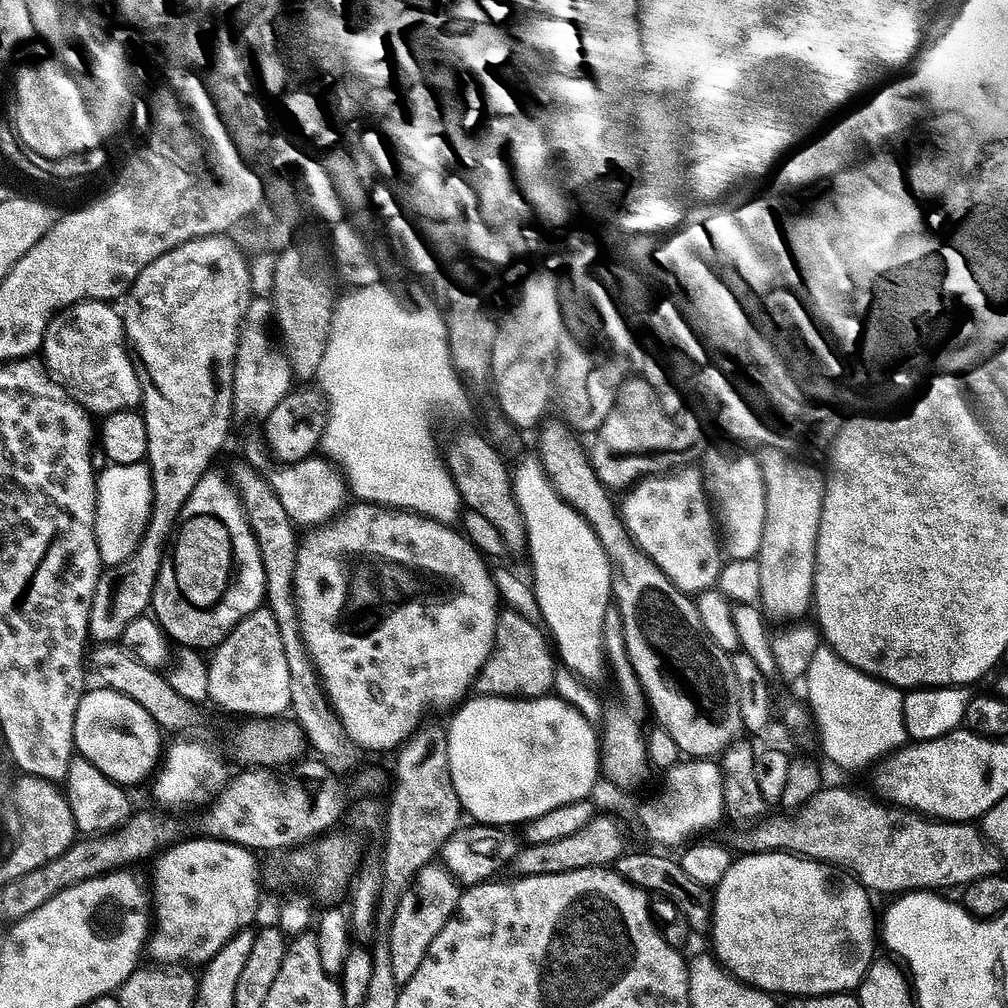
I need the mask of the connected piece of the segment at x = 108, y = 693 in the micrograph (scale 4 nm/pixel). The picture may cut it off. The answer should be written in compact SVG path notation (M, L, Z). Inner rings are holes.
M96 686L93 692L92 689L85 691L76 715L74 748L115 784L140 784L157 771L162 760L160 736L162 729L146 710L142 710L142 706L138 706L138 702L134 702L134 698L126 698L126 694L118 694L103 686Z

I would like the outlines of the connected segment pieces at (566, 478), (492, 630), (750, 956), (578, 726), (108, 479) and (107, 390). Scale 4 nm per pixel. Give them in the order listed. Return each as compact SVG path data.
M547 424L539 429L540 441L537 442L535 451L554 490L591 526L606 550L608 561L612 563L614 604L624 623L626 650L630 654L634 674L638 674L647 707L650 712L652 707L652 712L660 723L657 725L663 732L670 734L670 738L674 738L685 757L696 760L723 757L724 751L745 735L742 714L738 710L736 679L732 676L729 657L706 634L700 621L700 612L696 609L696 600L689 593L678 591L674 582L666 578L664 571L632 543L617 507L614 504L612 506L612 500L608 497L611 496L609 489L604 487L598 474L592 469L589 453L585 449L583 452L572 442L573 437L562 424Z
M356 502L345 507L335 519L312 528L305 535L308 537L299 541L296 549L295 598L297 610L300 612L301 636L308 648L308 657L316 668L324 695L339 720L349 745L356 747L357 744L368 752L395 753L422 728L420 719L431 708L436 712L444 712L447 708L455 709L469 695L467 692L473 691L480 671L490 658L492 648L496 644L496 627L502 611L499 590L496 588L493 569L488 568L489 561L468 541L467 536L454 531L456 530L453 527L412 512L393 511L376 504Z
M758 852L744 854L733 859L730 874L722 878L722 882L714 889L714 899L711 901L712 948L714 959L727 973L734 976L751 988L760 989L769 994L781 992L784 998L799 998L801 996L839 996L852 994L859 989L868 976L868 969L874 963L872 947L878 944L878 916L872 913L872 900L867 888L859 880L837 870L830 864L817 860L805 860L802 856L794 856L791 852Z
M555 694L540 696L537 700L518 700L507 696L481 696L476 700L469 699L455 709L456 717L452 725L447 725L448 732L448 768L446 776L452 781L452 788L460 799L463 811L478 824L491 824L493 826L523 826L530 820L542 818L542 814L550 814L550 810L558 810L558 806L573 804L579 800L588 800L591 792L596 788L596 779L601 779L600 770L600 741L594 724L586 719L578 709L568 705Z
M147 463L134 466L113 464L99 473L96 489L96 541L105 569L116 570L128 563L139 549L152 518L151 470Z
M105 301L73 304L49 321L42 345L42 360L47 371L64 385L71 399L98 418L137 411L143 405L144 389L127 348L123 315L113 308Z

